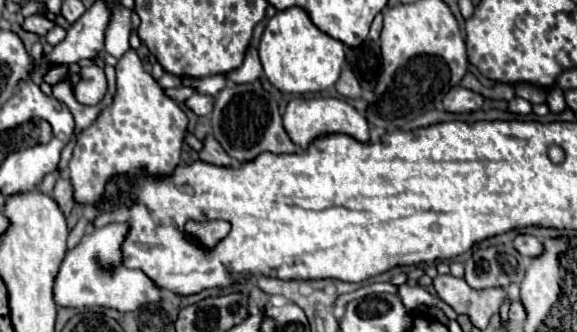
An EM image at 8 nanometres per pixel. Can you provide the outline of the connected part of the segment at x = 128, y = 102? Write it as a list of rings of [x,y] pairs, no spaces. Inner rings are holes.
[[[135,50],[119,58],[117,92],[113,102],[101,110],[97,120],[79,132],[73,156],[69,160],[69,180],[73,186],[73,200],[83,206],[99,206],[105,200],[107,182],[117,176],[133,172],[137,182],[145,170],[151,178],[169,178],[181,164],[181,148],[187,136],[187,114],[169,98],[159,82],[145,72]]]

